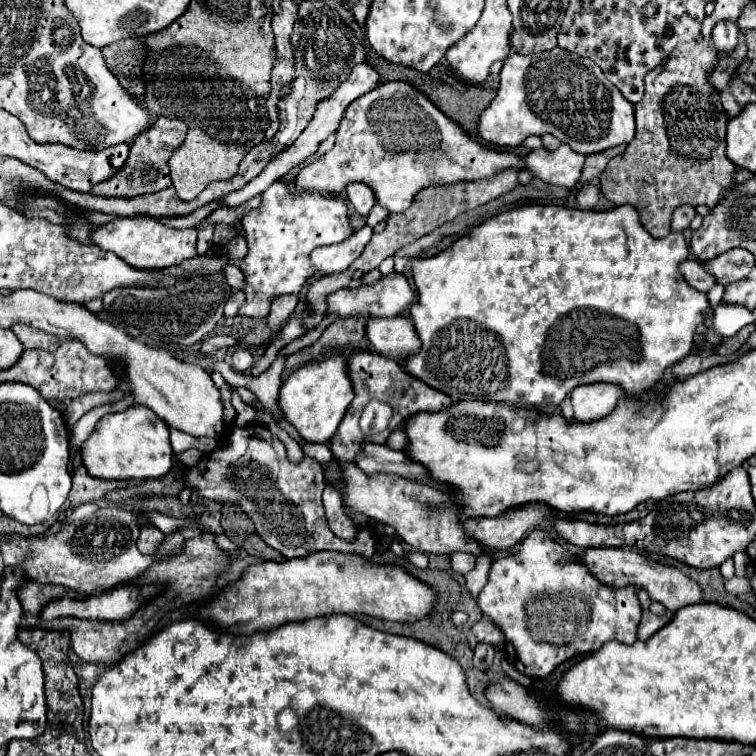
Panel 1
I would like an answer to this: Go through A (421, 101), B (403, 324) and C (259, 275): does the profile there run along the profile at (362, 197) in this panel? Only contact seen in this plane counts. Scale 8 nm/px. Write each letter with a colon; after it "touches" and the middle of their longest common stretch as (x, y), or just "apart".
A: touches (365, 185)
B: apart
C: touches (345, 199)

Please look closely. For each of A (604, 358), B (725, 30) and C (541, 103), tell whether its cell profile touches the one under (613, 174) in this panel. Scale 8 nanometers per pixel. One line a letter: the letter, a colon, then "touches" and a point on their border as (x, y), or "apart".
A: touches (639, 220)
B: touches (712, 45)
C: touches (635, 125)

